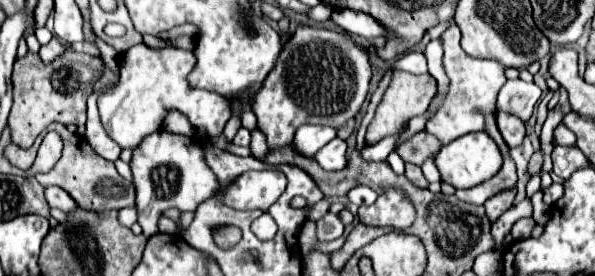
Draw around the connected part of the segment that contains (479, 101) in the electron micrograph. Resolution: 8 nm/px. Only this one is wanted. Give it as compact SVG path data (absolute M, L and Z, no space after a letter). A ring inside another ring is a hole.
M452 22L440 36L442 48L444 48L444 70L450 80L448 92L438 106L438 110L432 114L432 118L426 122L426 132L436 136L442 146L450 144L452 140L468 134L468 132L480 132L486 130L486 116L496 112L496 96L500 88L506 82L504 66L496 60L480 60L468 56L460 46L460 28Z

